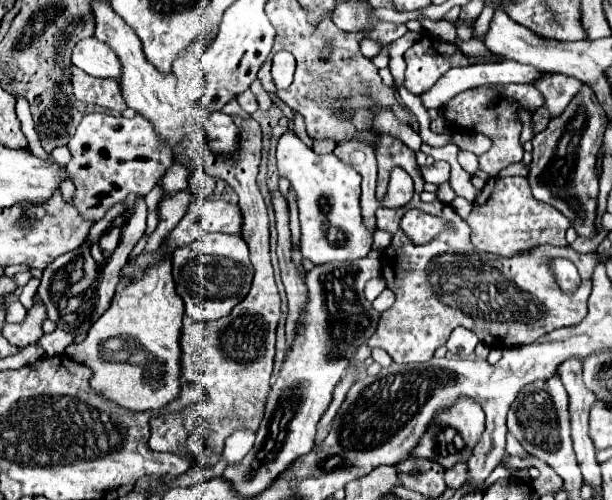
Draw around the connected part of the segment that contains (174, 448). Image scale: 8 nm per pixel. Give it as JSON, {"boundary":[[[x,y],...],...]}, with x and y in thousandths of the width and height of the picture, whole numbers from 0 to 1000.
{"boundary":[[[382,234],[392,258],[395,298],[379,326],[350,314],[333,290],[330,338],[350,354],[363,354],[392,394],[395,422],[395,462],[392,474],[408,498],[408,522],[415,530],[415,562],[408,586],[379,618],[376,630],[343,642],[317,646],[297,662],[297,754],[296,766],[320,766],[337,778],[340,806],[317,810],[297,826],[268,830],[248,842],[245,894],[261,894],[261,902],[291,906],[294,914],[310,914],[314,930],[343,934],[359,918],[366,898],[366,878],[389,858],[418,862],[435,818],[441,790],[441,750],[448,726],[448,686],[451,650],[458,638],[458,590],[448,566],[441,510],[438,510],[438,426],[431,398],[418,374],[418,350],[428,302],[428,258],[415,238]]]}

